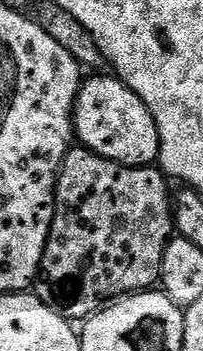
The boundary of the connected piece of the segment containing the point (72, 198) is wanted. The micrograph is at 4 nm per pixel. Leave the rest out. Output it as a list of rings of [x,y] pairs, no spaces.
[[[73,147],[68,150],[68,154],[64,156],[64,162],[60,164],[60,173],[56,177],[56,214],[52,220],[46,251],[40,264],[39,285],[41,285],[38,296],[41,301],[46,303],[46,307],[55,309],[56,312],[61,313],[63,317],[73,323],[80,323],[113,299],[125,294],[138,293],[140,290],[151,290],[159,282],[164,252],[168,242],[174,236],[174,197],[171,192],[168,194],[168,184],[170,184],[169,178],[159,168],[119,165],[110,159],[99,157],[97,153],[92,153],[83,147]]]

